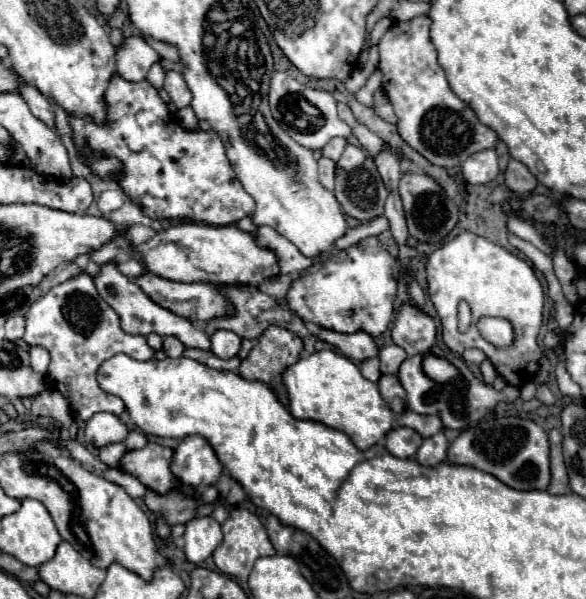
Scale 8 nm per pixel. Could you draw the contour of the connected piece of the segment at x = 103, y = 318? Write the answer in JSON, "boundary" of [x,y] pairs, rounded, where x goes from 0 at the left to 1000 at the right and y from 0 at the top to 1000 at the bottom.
{"boundary":[[[147,454],[92,477],[51,511],[44,521],[41,571],[51,578],[75,578],[85,588],[89,601],[82,638],[89,648],[109,658],[130,701],[143,705],[167,688],[188,688],[198,694],[212,688],[212,671],[177,654],[164,638],[164,618],[177,601],[205,588],[225,594],[229,601],[263,598],[263,584],[253,578],[249,561],[218,561],[208,551],[201,524],[174,501],[174,494],[164,487],[157,461]]]}

